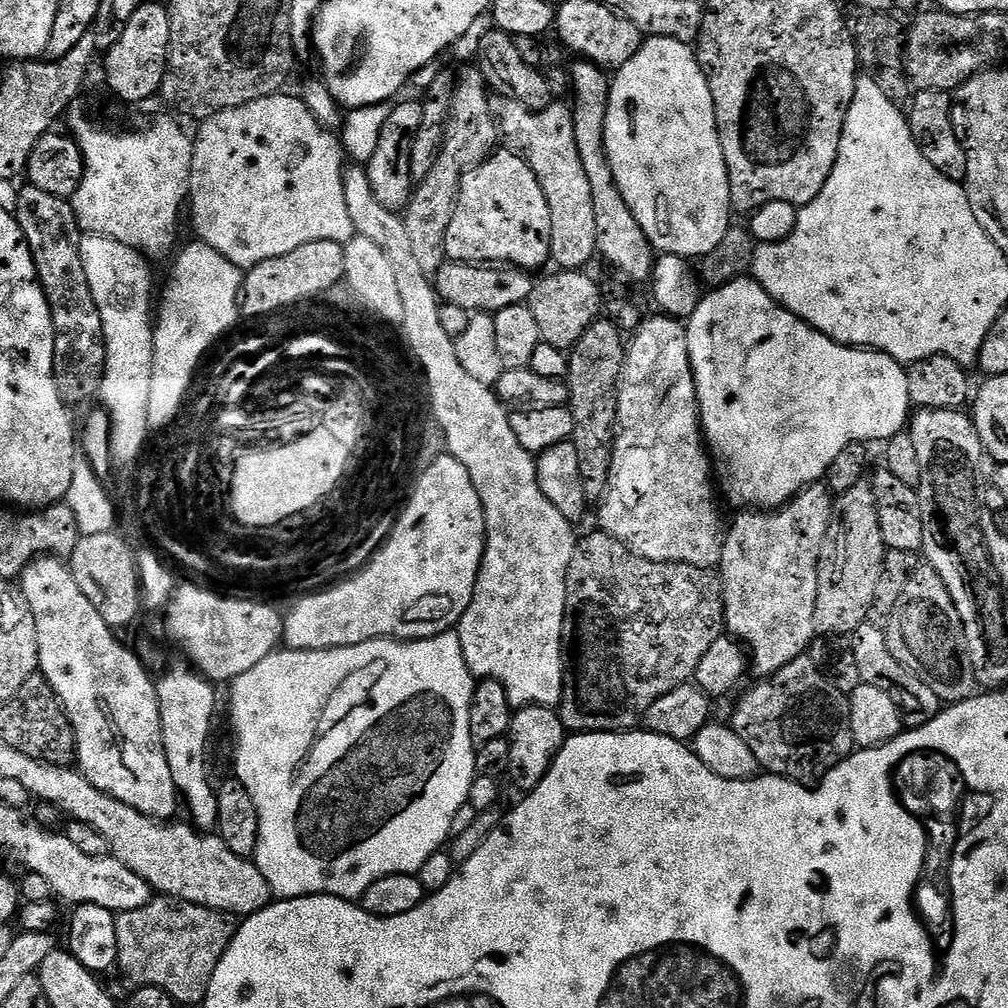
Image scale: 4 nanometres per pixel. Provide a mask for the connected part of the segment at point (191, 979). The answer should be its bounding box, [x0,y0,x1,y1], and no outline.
[116,898,233,1006]

